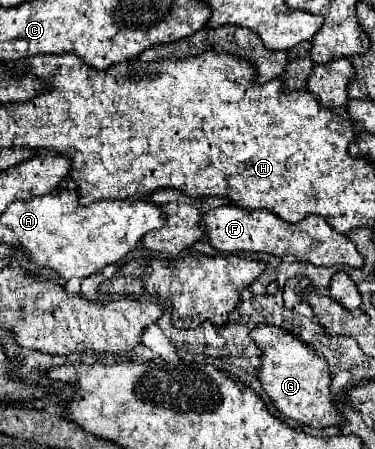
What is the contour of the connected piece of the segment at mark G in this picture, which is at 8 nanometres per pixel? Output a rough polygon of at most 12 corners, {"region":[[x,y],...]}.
{"region":[[278,326],[250,332],[274,406],[310,428],[344,420],[324,356]]}

